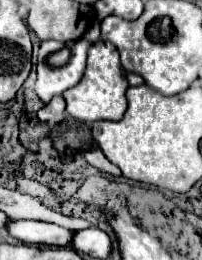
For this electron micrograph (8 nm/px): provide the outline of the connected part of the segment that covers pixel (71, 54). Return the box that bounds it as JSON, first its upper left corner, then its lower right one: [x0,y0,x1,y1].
[35,39,89,103]

